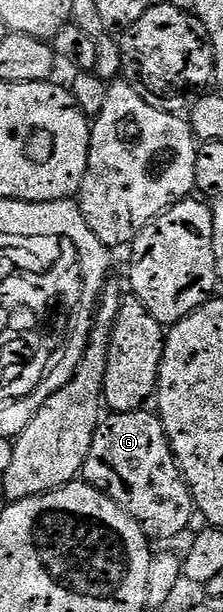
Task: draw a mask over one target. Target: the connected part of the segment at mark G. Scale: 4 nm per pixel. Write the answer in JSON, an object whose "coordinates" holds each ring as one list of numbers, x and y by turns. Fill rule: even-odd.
{"coordinates":[[143,408,127,414,111,413,103,417,94,433,92,448,88,448,81,477,101,494,107,494,118,506,123,506,142,525,147,539,174,538,177,534,185,535,188,531,188,520,192,520,192,512,196,509,194,497,190,495,186,477,182,475,182,469,174,458,162,419,157,413,150,411,149,414,148,411,149,409]]}

